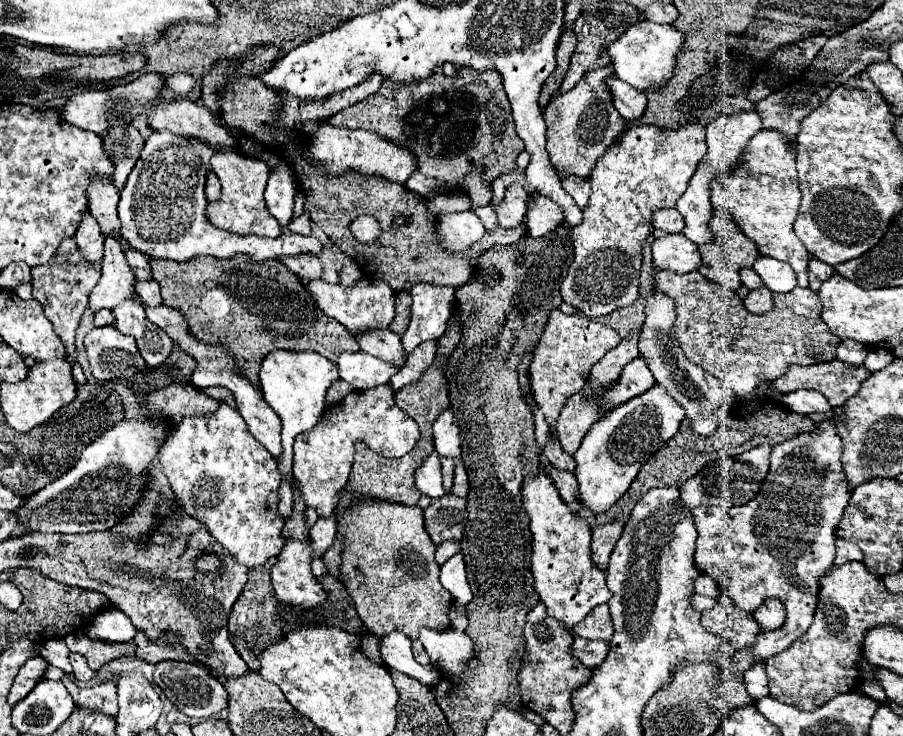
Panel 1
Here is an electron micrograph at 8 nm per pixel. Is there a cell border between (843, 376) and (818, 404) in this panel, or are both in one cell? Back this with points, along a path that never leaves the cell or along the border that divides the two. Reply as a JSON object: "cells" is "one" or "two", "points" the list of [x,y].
{"cells":"two","points":[[781,403],[782,394],[793,392],[794,390],[806,389],[815,390],[816,392],[820,392],[820,394],[823,394],[828,399],[831,408]]}

